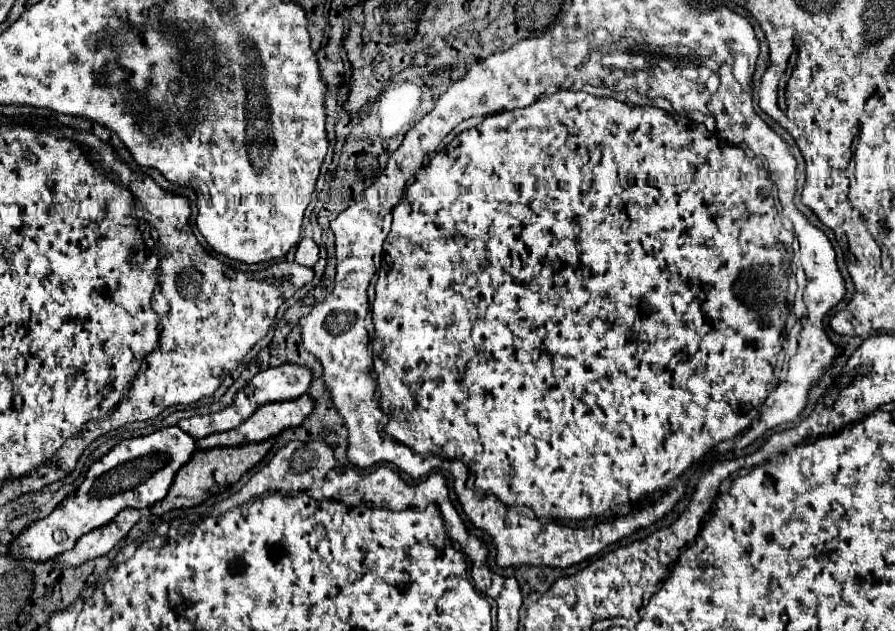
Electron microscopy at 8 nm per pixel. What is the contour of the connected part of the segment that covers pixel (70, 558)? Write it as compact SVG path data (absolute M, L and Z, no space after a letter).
M124 509L118 513L116 521L110 521L108 525L104 525L104 529L94 529L92 533L86 533L84 537L80 537L80 541L76 541L76 545L68 553L54 557L52 561L56 561L56 565L60 565L60 567L76 567L88 559L102 557L122 537L128 535L128 531L132 529L132 525L138 519L140 519L138 509Z

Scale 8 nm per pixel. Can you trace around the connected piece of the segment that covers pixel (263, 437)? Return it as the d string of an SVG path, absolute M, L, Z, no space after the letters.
M302 395L298 399L292 401L280 401L280 403L268 403L262 409L258 409L250 419L246 419L242 425L238 425L232 431L224 431L224 433L214 433L210 437L204 437L200 441L196 441L198 449L214 449L214 447L238 447L238 445L246 445L246 443L260 443L260 441L268 441L270 437L276 437L282 429L286 427L296 427L300 425L312 411L312 401L308 395Z

